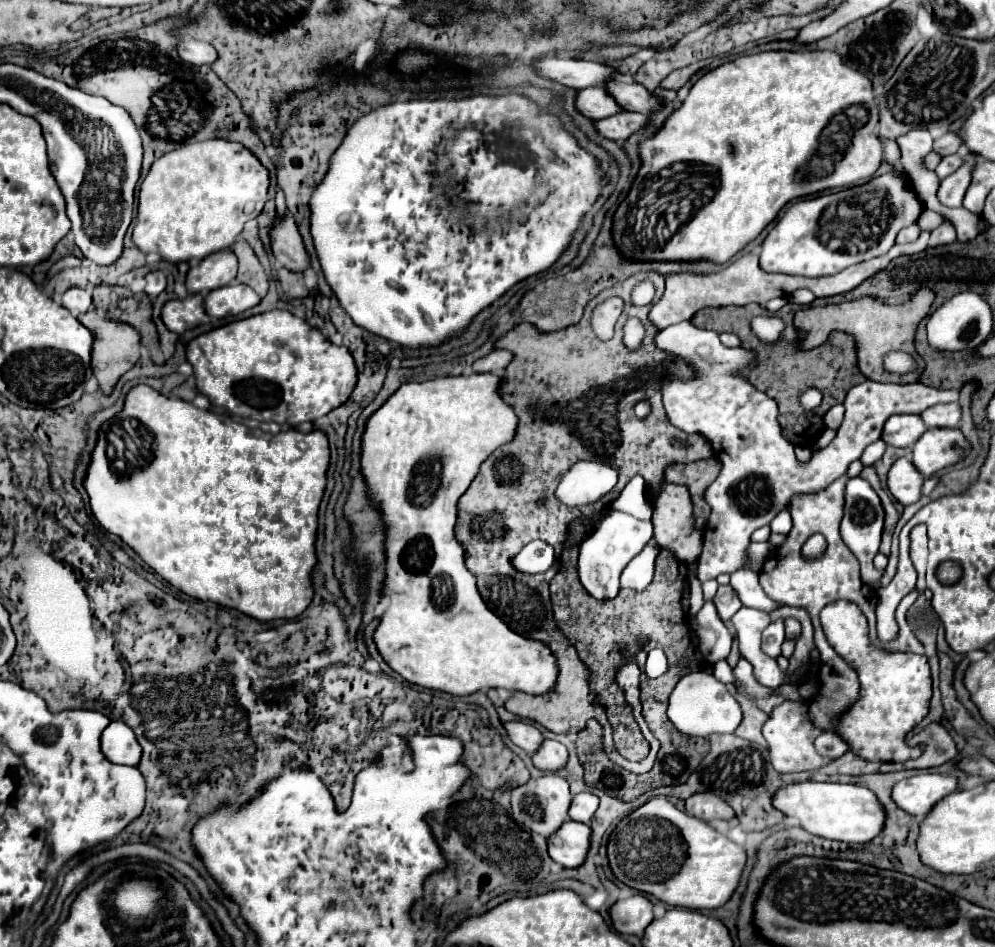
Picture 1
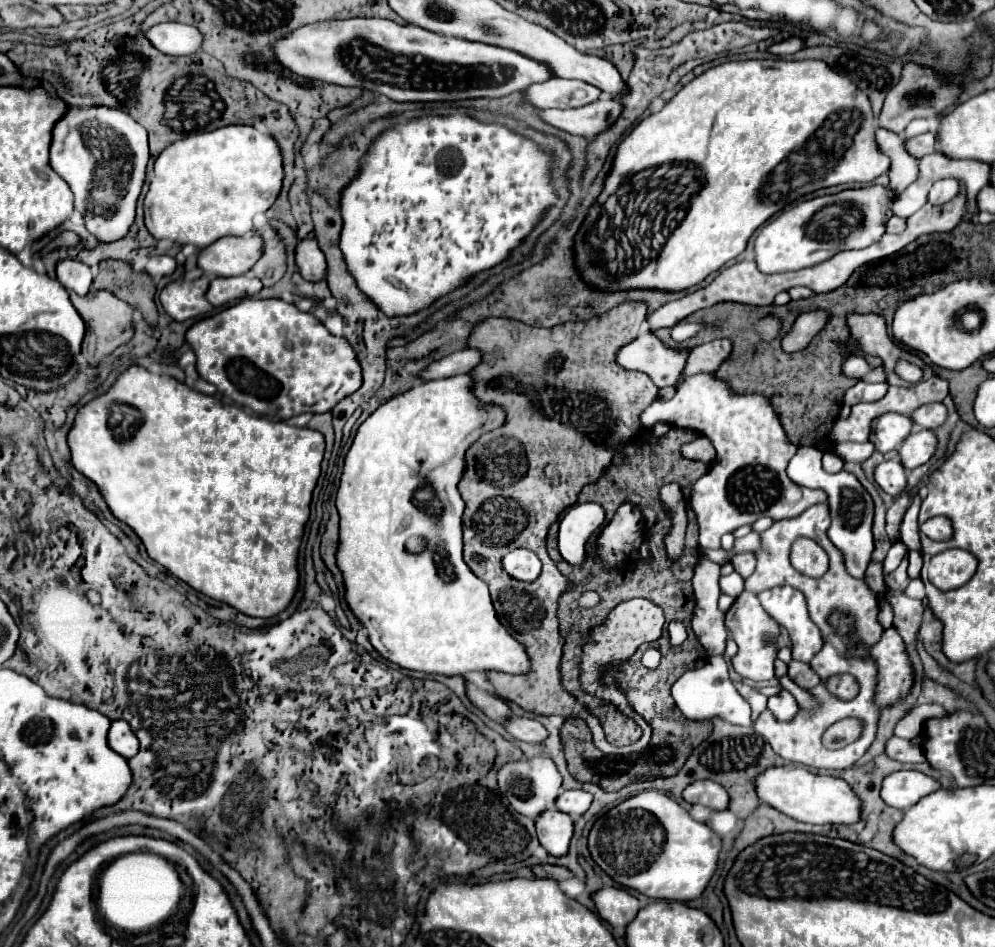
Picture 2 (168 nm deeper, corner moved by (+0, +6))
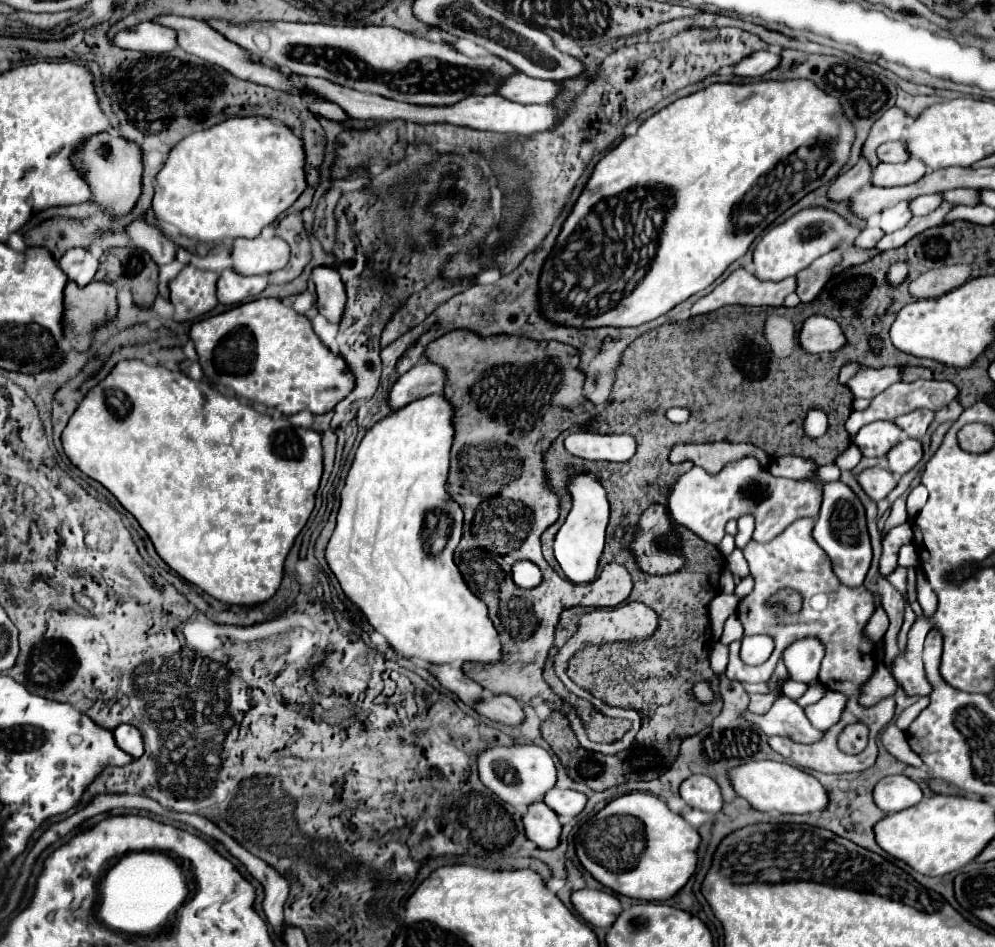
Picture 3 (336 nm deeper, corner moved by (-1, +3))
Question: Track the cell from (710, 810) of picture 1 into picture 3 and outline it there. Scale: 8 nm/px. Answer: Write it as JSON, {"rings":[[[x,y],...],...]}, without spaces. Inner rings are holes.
{"rings":[[[691,775],[687,781],[681,785],[681,797],[691,805],[693,809],[701,809],[707,813],[719,813],[723,807],[723,797],[721,789],[715,779],[707,775]]]}

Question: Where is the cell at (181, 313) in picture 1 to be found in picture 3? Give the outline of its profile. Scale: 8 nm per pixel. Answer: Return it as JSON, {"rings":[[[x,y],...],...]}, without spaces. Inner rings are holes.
{"rings":[[[187,265],[169,285],[171,289],[169,301],[175,307],[173,321],[177,323],[193,321],[215,309],[217,305],[215,283],[217,273],[201,271],[193,265]]]}

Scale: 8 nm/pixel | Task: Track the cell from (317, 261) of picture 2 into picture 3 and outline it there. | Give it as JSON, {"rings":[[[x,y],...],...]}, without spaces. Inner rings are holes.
{"rings":[[[327,265],[315,267],[311,273],[311,281],[315,283],[315,289],[317,289],[319,313],[327,321],[339,323],[343,315],[343,307],[345,307],[345,287],[337,269]]]}

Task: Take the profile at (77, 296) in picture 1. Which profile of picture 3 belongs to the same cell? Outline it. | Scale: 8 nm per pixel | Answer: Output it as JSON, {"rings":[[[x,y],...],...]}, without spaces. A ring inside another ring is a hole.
{"rings":[[[77,247],[77,249],[69,249],[59,259],[59,267],[71,281],[75,281],[79,287],[85,287],[93,281],[97,273],[97,259],[87,249]]]}

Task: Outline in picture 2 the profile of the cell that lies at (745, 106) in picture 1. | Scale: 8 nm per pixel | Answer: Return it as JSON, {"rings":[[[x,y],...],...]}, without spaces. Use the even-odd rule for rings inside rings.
{"rings":[[[742,60],[726,62],[706,70],[702,76],[696,76],[688,82],[676,96],[672,96],[664,108],[648,118],[644,118],[616,148],[612,168],[604,180],[600,196],[590,206],[580,230],[574,236],[574,266],[578,276],[586,286],[600,292],[626,292],[626,290],[660,290],[660,292],[682,292],[688,290],[712,272],[720,270],[726,262],[740,256],[748,244],[748,238],[754,230],[764,224],[770,216],[786,208],[790,202],[798,200],[804,194],[816,192],[820,188],[844,184],[844,182],[872,182],[882,174],[888,174],[890,158],[884,156],[874,142],[874,116],[870,102],[862,90],[852,82],[846,82],[840,74],[834,74],[828,64],[822,60]]]}

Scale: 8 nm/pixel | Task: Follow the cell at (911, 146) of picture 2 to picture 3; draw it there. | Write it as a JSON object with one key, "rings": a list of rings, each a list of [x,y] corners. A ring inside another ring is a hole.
{"rings":[[[895,141],[895,143],[883,143],[877,149],[877,157],[879,161],[885,161],[885,163],[903,163],[911,159],[911,153],[907,153],[907,147],[903,145],[903,141]]]}

